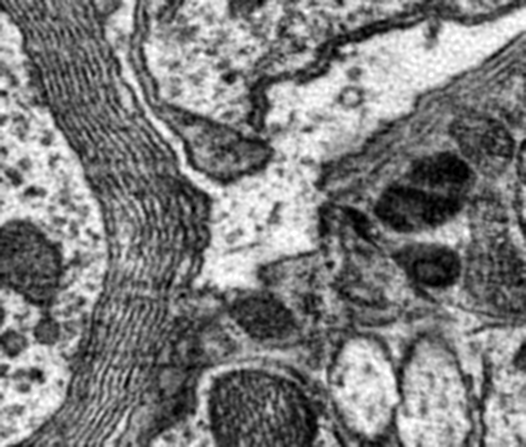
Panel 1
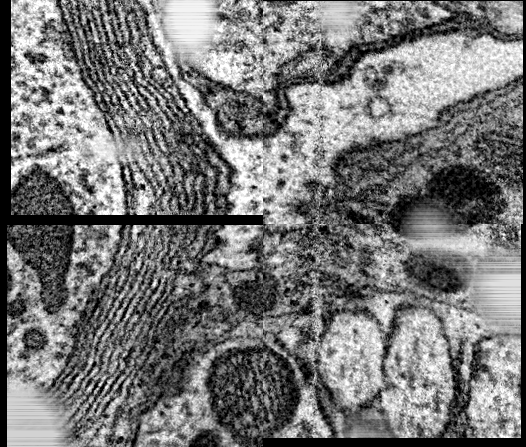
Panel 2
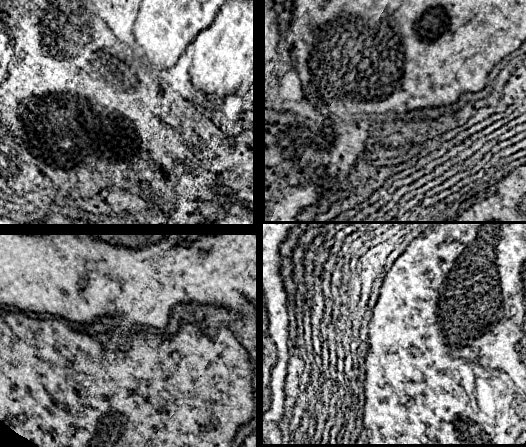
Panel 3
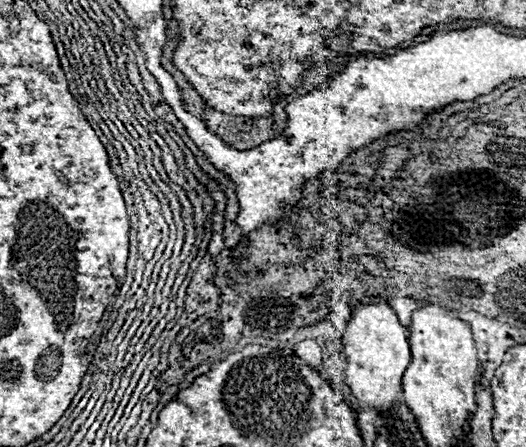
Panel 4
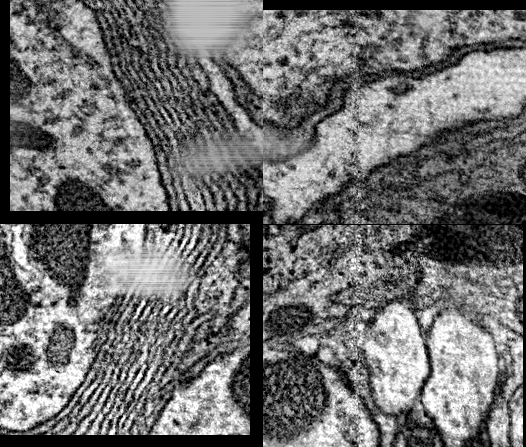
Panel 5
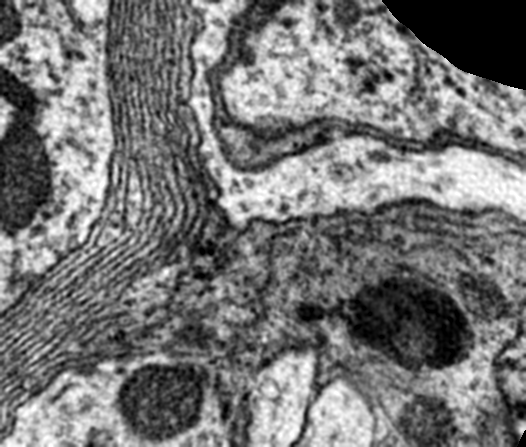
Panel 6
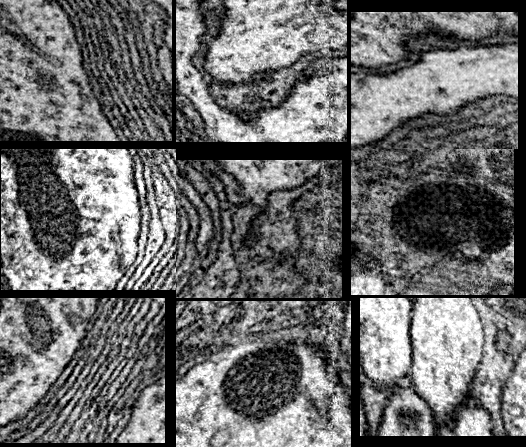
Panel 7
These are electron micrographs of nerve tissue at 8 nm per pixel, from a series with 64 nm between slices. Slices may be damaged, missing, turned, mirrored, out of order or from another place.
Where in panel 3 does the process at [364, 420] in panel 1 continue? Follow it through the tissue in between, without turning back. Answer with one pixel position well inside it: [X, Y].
[223, 55]

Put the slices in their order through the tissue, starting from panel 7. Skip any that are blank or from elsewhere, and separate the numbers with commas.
7, 6, 5, 4, 3, 2, 1

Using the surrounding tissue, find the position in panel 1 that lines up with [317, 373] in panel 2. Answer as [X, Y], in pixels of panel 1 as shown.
[331, 394]

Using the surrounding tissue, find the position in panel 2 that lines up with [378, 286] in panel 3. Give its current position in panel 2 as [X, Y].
[130, 182]

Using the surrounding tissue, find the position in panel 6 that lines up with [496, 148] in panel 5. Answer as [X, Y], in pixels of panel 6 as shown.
[447, 245]

